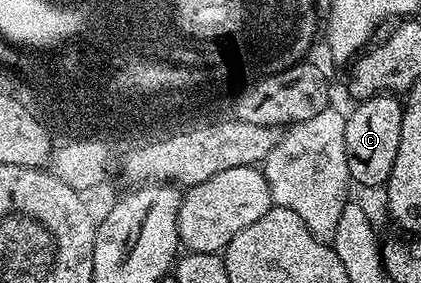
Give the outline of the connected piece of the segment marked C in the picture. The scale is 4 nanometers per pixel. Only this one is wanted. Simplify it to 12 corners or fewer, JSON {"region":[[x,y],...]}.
{"region":[[383,93],[346,115],[350,178],[381,188],[404,103]]}

